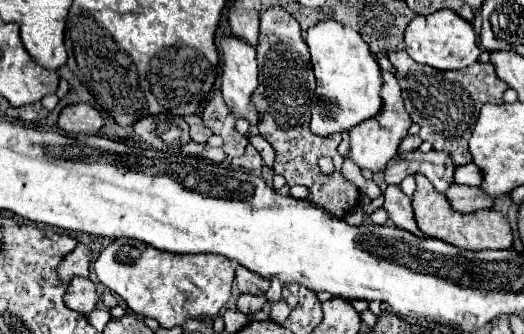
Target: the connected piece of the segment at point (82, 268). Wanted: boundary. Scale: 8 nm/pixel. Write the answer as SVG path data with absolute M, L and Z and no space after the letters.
M79 242L79 244L75 246L75 250L69 252L69 254L61 260L61 264L59 264L59 268L57 268L61 282L69 284L69 282L71 282L73 278L77 278L77 276L87 278L87 276L89 276L89 262L91 262L91 250L89 250L85 244Z

